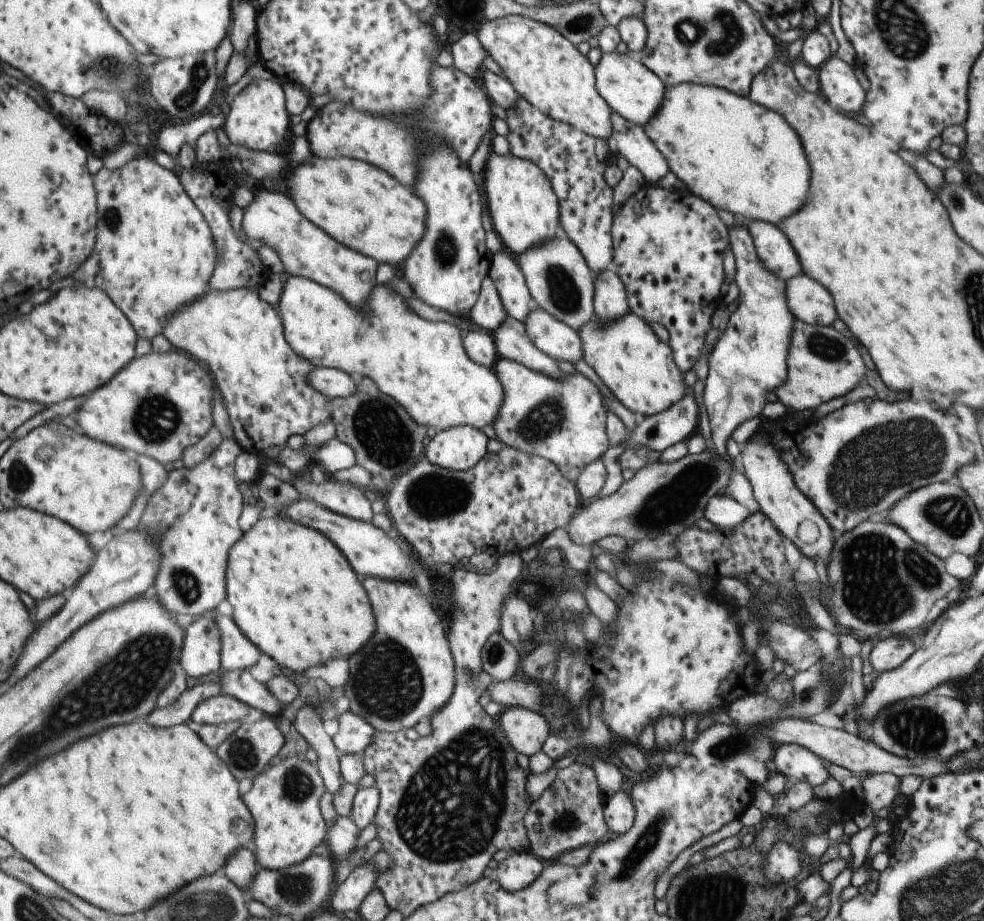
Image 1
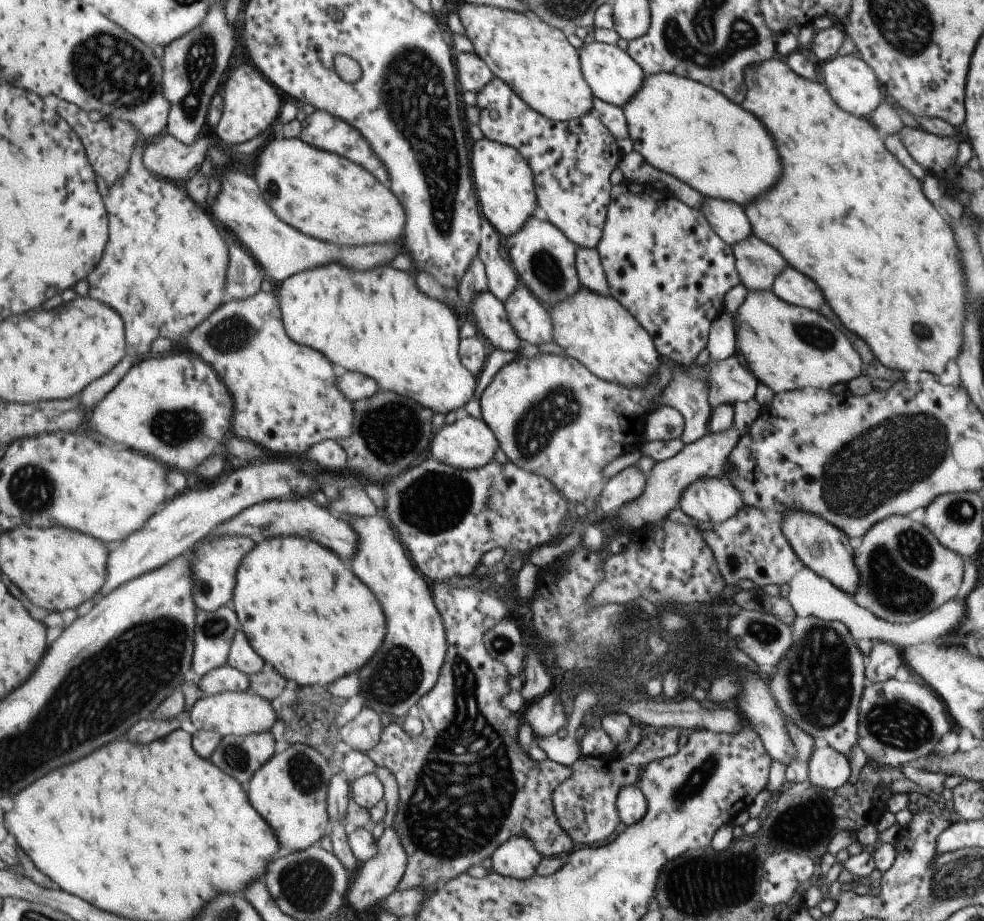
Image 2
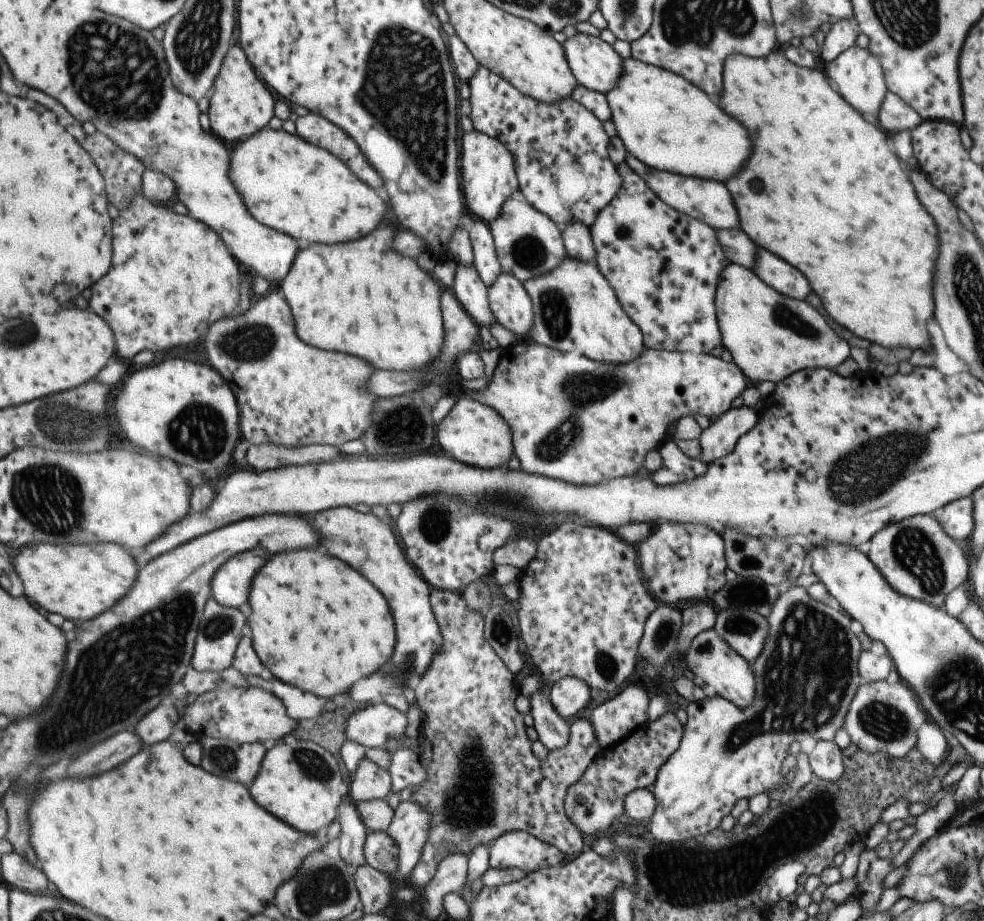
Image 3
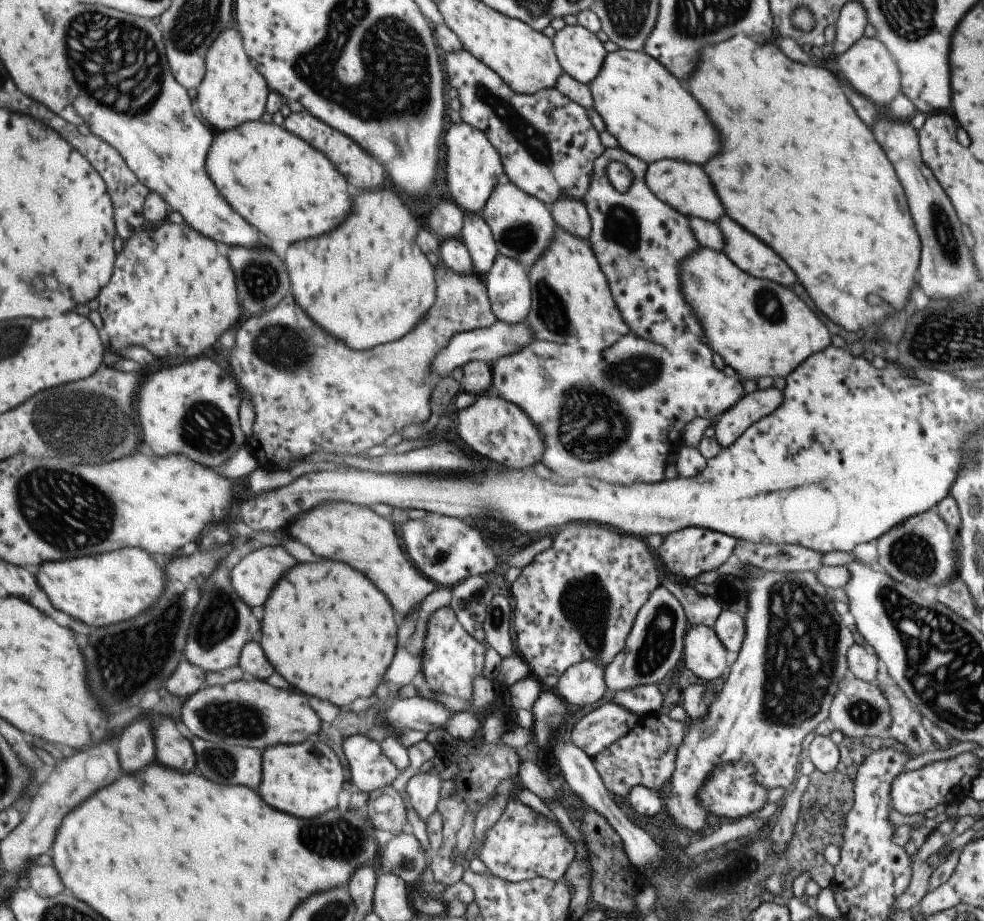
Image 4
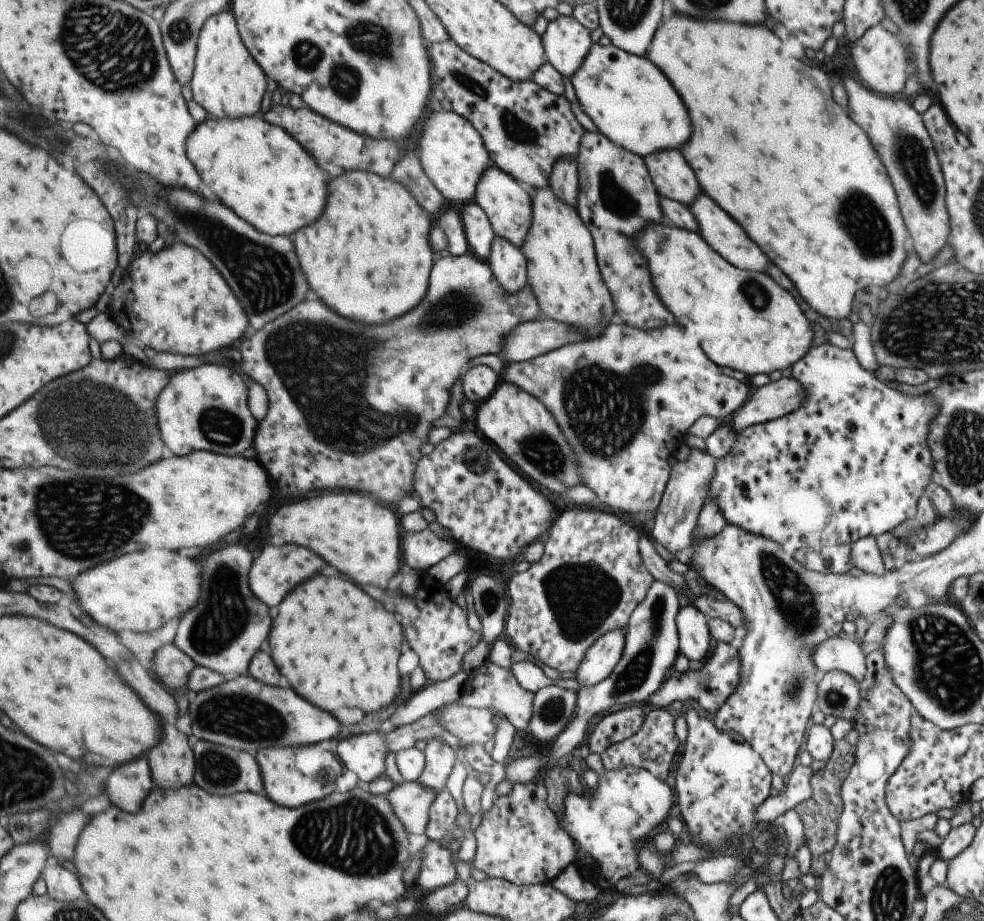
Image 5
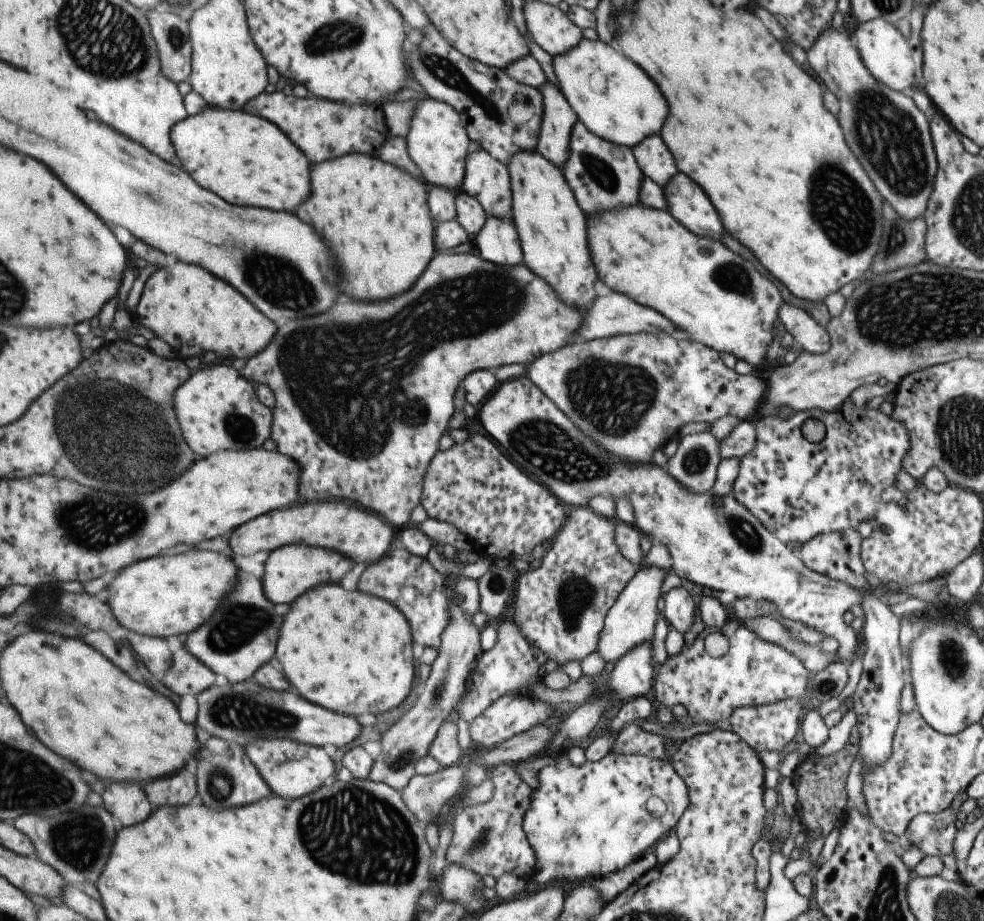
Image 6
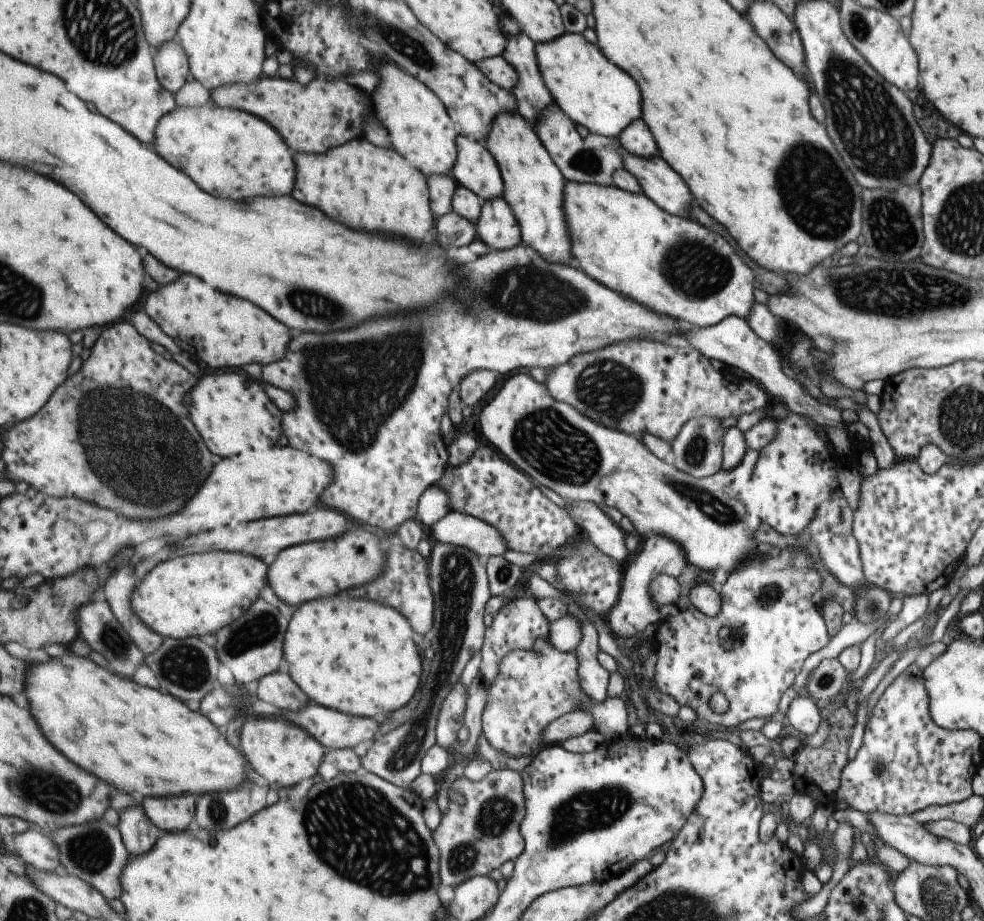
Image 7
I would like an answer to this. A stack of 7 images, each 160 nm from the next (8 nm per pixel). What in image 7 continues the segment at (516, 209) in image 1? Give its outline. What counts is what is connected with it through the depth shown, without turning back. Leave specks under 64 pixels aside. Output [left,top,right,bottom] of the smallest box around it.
[371,62,459,178]

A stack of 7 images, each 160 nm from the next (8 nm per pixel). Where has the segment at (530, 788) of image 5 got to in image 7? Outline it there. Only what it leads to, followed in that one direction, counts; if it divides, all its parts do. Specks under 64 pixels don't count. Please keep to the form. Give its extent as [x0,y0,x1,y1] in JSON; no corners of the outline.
[432,769,525,888]

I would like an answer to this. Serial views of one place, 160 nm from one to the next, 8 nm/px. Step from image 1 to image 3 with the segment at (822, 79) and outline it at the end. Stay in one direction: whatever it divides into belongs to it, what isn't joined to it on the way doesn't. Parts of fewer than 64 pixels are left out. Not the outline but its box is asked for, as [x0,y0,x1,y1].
[826,47,888,122]

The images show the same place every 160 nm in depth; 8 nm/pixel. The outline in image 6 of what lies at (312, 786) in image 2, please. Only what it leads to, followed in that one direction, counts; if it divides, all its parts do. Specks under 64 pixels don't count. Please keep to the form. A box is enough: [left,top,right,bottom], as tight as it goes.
[243,738,334,798]

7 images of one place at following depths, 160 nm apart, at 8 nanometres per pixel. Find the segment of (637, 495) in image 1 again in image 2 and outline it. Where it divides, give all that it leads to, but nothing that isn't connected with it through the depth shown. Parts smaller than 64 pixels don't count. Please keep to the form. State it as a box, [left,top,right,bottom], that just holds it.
[615,426,739,530]

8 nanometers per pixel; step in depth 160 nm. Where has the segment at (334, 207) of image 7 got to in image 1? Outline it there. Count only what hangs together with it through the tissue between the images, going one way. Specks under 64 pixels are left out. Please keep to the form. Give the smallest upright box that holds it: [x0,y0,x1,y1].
[274,276,502,432]

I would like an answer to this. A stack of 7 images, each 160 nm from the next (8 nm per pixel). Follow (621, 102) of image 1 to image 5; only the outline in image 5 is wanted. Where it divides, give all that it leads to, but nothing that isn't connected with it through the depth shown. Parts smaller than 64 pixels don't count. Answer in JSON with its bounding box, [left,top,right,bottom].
[540,15,593,78]

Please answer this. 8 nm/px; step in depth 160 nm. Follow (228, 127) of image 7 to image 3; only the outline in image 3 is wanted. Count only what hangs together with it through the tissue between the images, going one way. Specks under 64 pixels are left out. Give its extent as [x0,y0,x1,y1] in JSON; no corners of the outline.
[227,127,383,244]

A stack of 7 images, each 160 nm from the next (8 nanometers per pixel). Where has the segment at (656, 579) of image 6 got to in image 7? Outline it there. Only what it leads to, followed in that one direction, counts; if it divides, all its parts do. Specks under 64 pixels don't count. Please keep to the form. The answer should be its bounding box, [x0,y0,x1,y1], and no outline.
[606,534,686,638]

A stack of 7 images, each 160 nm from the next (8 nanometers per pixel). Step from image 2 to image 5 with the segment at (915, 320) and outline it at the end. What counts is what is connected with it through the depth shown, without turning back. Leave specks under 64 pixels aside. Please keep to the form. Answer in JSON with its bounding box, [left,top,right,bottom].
[645,12,910,318]

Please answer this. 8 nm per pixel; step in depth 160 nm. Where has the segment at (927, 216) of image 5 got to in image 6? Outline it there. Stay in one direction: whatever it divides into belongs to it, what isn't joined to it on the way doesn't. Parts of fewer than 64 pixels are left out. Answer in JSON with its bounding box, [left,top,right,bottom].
[806,28,937,220]

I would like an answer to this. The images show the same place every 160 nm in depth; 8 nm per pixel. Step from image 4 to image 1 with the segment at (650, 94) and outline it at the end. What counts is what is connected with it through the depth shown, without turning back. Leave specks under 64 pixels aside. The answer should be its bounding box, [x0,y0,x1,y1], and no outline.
[642,83,807,224]

